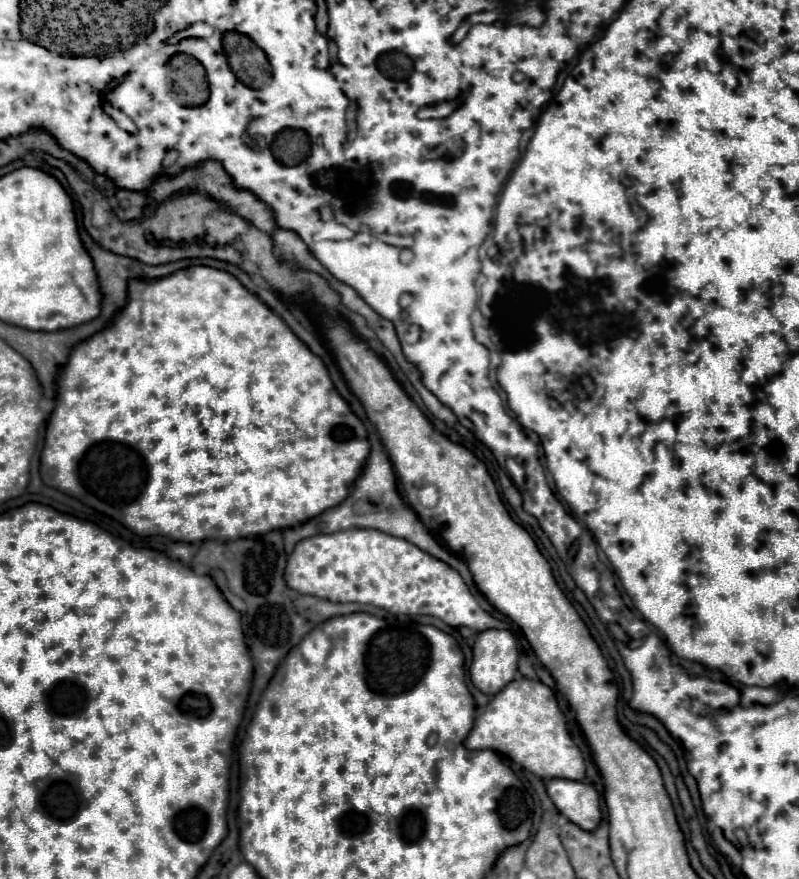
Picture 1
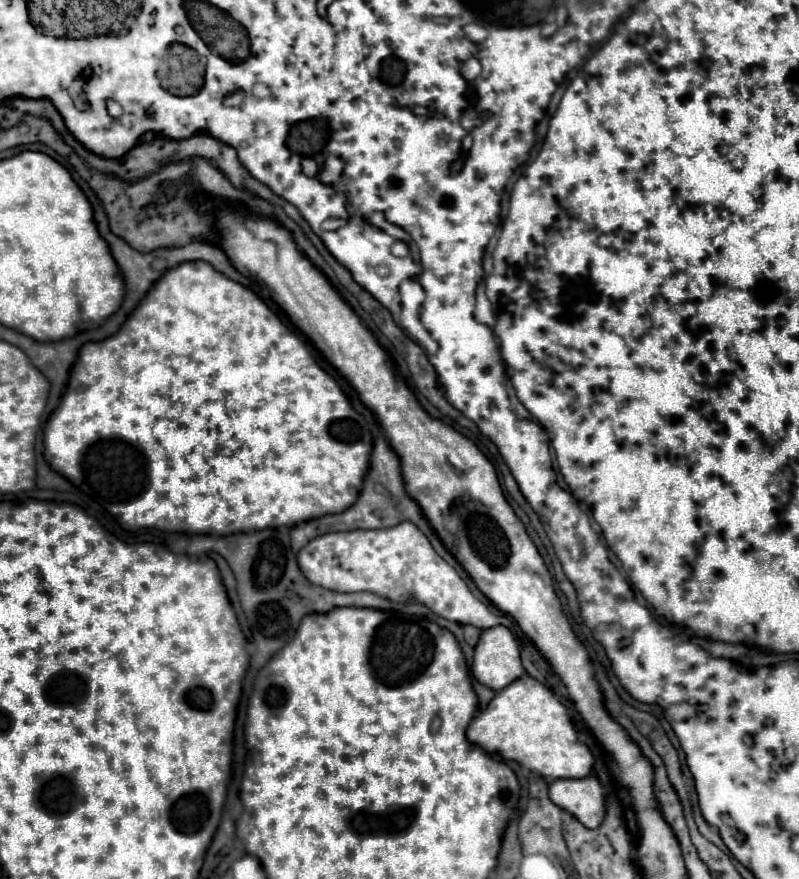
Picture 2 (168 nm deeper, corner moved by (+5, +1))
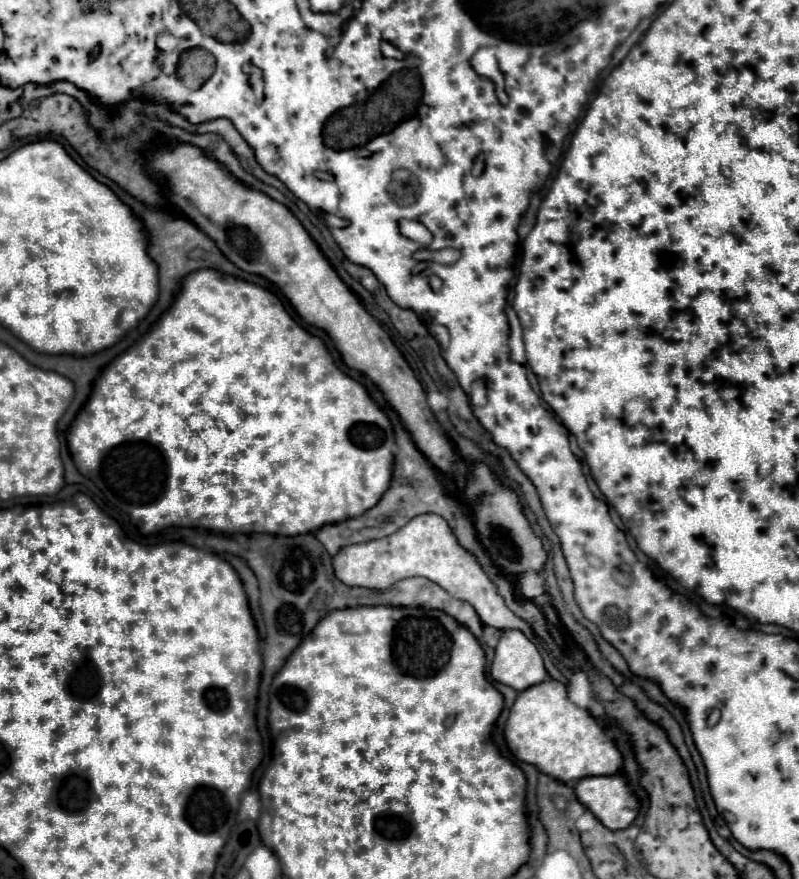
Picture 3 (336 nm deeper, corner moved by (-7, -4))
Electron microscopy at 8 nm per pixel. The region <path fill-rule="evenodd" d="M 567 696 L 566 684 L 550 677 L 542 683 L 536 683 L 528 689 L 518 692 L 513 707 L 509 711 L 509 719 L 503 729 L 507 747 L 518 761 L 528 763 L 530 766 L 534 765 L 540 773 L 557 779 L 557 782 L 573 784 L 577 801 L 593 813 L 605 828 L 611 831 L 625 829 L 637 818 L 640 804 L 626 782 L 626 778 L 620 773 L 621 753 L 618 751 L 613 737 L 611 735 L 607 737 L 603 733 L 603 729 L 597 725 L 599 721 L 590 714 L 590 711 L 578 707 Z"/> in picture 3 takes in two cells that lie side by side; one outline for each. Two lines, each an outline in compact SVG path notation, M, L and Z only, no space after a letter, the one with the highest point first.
M550 677L518 692L503 729L510 752L518 761L534 765L540 773L568 785L588 777L620 773L622 756L613 737L603 733L589 710L578 707L567 696L566 684Z
M621 773L584 778L573 788L577 801L611 831L625 829L637 818L639 801Z

